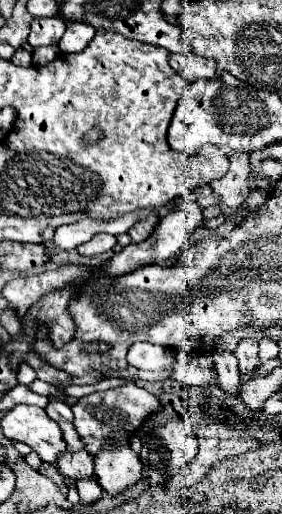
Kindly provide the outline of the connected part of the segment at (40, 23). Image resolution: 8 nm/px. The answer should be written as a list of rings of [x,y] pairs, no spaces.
[[[39,17],[31,23],[29,33],[29,45],[41,47],[41,45],[57,45],[65,33],[67,25],[59,17]]]

